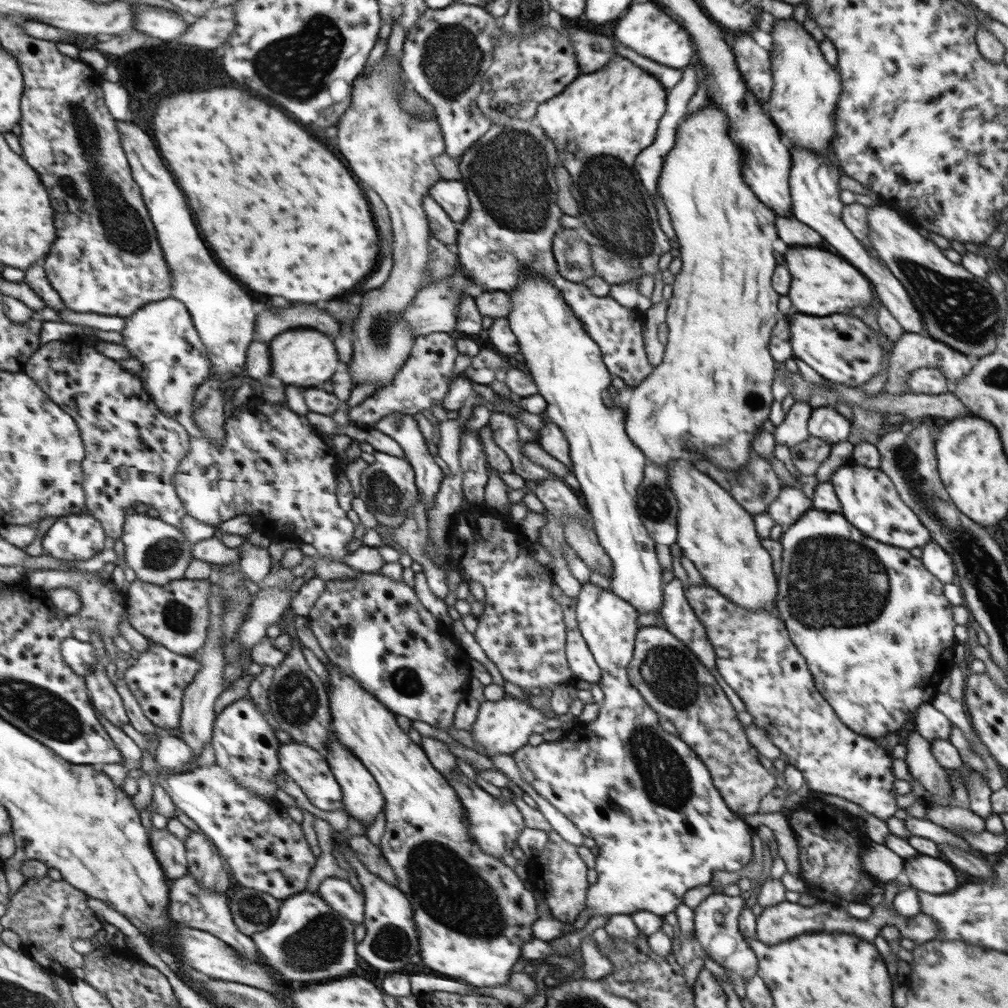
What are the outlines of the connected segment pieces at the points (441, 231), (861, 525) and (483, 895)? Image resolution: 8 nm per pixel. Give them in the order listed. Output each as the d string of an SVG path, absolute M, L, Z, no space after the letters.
M430 195L423 201L423 209L430 220L431 236L453 250L450 246L457 246L457 224Z
M851 460L832 474L829 484L834 487L842 505L841 513L847 517L848 522L868 535L868 538L888 542L904 550L922 548L930 542L928 529L912 509L904 504L890 478L882 470L864 468L862 463Z
M333 661L326 668L330 672L329 693L335 714L333 730L371 771L376 782L380 783L384 798L387 798L380 848L390 868L394 870L396 888L411 902L413 919L420 936L418 955L422 958L422 964L426 962L426 966L432 970L474 986L495 988L509 984L512 966L522 960L522 947L535 938L534 924L538 921L538 912L532 892L524 888L524 882L506 864L502 864L500 858L492 858L480 850L479 844L470 834L467 811L459 794L426 758L425 750L400 730L390 707L380 702L370 691L364 690L346 670Z

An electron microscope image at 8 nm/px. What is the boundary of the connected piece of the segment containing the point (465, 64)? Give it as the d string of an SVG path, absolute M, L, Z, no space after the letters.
M456 2L442 9L426 9L414 26L405 33L401 57L404 75L409 86L414 88L436 111L449 157L462 157L462 153L480 141L480 138L483 138L491 128L491 118L479 109L477 102L482 92L485 74L491 68L494 48L498 45L501 34L500 20L486 7L468 3L456 4Z

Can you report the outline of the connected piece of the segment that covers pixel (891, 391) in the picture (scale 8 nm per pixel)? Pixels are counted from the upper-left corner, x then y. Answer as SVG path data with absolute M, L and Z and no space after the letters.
M905 332L902 334L902 338L898 338L898 342L894 344L892 352L889 355L890 361L888 361L888 364L890 364L890 369L887 370L888 382L885 384L885 393L888 393L888 395L904 395L907 387L906 381L908 381L910 373L924 367L938 368L944 374L944 378L948 380L951 392L951 389L954 388L958 380L962 380L964 376L968 376L969 371L975 365L975 361L971 358L922 333Z

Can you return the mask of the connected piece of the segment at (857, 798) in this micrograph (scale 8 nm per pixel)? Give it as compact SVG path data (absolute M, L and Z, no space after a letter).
M708 584L700 587L690 585L685 595L696 618L706 627L723 679L743 700L747 712L753 716L753 723L760 730L764 730L772 744L788 756L788 764L802 772L810 789L826 796L841 796L882 821L887 822L893 818L900 809L896 805L897 794L892 789L893 782L897 779L892 772L892 756L882 747L877 747L874 739L853 731L838 718L834 709L815 687L807 662L789 637L784 621L777 614L764 610L748 612Z

